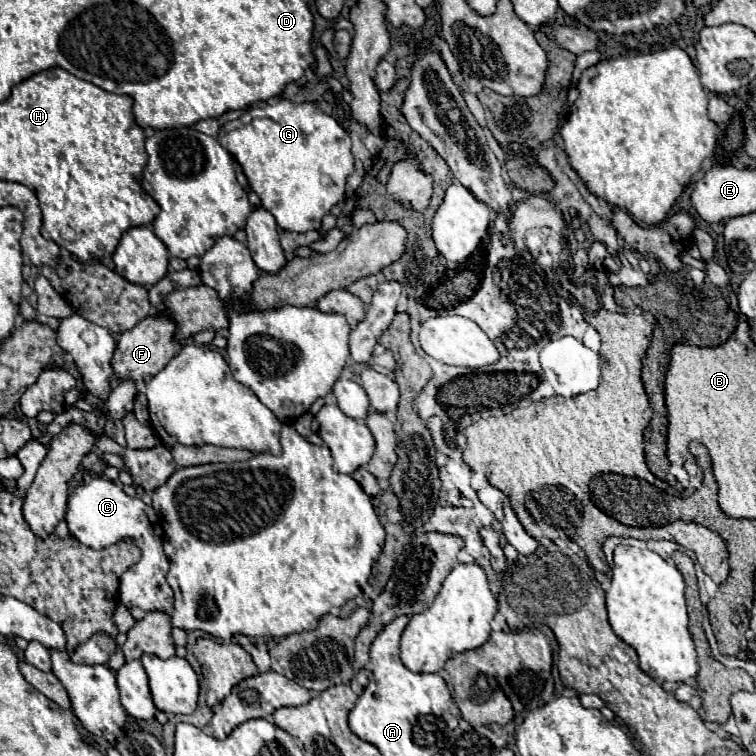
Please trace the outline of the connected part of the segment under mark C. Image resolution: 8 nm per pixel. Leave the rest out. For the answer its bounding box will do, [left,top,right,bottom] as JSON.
[65,476,173,612]

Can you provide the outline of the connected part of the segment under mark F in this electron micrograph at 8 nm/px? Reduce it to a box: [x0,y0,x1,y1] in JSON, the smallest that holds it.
[111,316,175,382]

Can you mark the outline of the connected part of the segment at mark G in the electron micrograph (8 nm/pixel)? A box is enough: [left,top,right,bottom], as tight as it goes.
[217,100,353,232]

